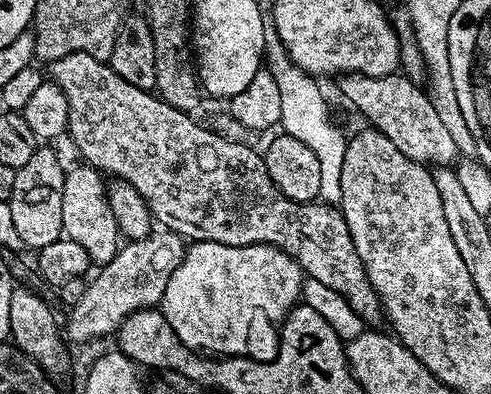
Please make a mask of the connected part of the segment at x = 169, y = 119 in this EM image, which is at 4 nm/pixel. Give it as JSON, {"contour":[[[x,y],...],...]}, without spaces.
{"contour":[[[73,52],[69,56],[61,56],[61,60],[50,63],[49,72],[50,81],[61,88],[61,92],[65,92],[67,103],[69,104],[69,120],[67,128],[69,138],[75,141],[75,146],[79,149],[79,154],[84,163],[88,166],[95,167],[96,170],[104,175],[110,176],[112,179],[120,182],[127,182],[134,188],[141,197],[147,201],[147,208],[150,210],[154,221],[158,223],[164,230],[172,230],[175,234],[179,234],[188,243],[192,242],[216,242],[217,244],[233,244],[234,246],[256,246],[256,244],[265,244],[266,246],[276,246],[285,251],[289,256],[293,256],[299,261],[304,275],[310,281],[320,282],[329,288],[333,288],[335,292],[343,295],[348,304],[357,312],[357,316],[363,319],[364,323],[371,324],[378,318],[381,318],[381,307],[379,297],[375,289],[371,287],[369,276],[365,272],[365,268],[361,264],[361,256],[357,256],[357,248],[353,244],[353,236],[349,232],[349,224],[343,219],[343,211],[334,205],[328,204],[322,200],[313,202],[294,202],[284,196],[277,188],[277,184],[273,182],[267,171],[267,165],[260,151],[254,150],[254,145],[246,142],[231,142],[230,139],[223,137],[215,132],[215,130],[206,126],[198,126],[194,122],[192,115],[186,110],[178,110],[173,108],[169,103],[164,102],[158,93],[142,90],[141,88],[133,88],[133,84],[129,84],[129,80],[121,80],[121,76],[117,76],[117,72],[113,72],[113,68],[107,63],[97,60],[93,56],[89,56],[85,52]]]}

